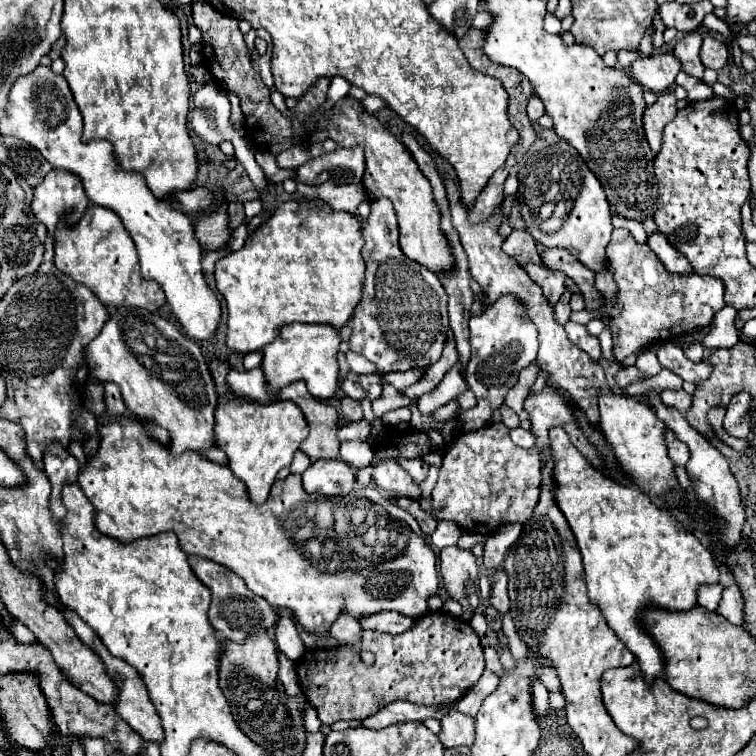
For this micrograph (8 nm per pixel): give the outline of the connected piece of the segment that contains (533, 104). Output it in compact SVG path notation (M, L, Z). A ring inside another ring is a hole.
M533 96L527 104L527 114L531 120L539 120L543 114L545 114L545 106L541 104L541 98L539 96Z

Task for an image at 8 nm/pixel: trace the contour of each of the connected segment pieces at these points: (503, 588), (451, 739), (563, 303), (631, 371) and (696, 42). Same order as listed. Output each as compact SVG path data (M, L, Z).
M503 568L495 570L491 576L491 596L489 596L489 604L501 612L501 616L509 610L509 596L507 596L507 574Z
M451 710L447 716L441 718L441 734L439 734L441 744L445 748L455 748L455 746L473 746L475 742L475 726L473 718L461 714L459 710Z
M567 290L567 292L561 296L561 300L555 304L555 320L557 320L561 326L565 326L565 324L567 324L569 314L571 314L571 308L569 308L569 298L571 298L571 292Z
M621 368L621 370L617 372L617 376L615 376L615 386L623 390L627 384L637 382L637 380L641 380L641 378L645 378L645 376L643 376L637 368Z
M695 30L687 36L683 36L681 40L677 40L677 44L673 46L673 54L681 60L683 64L683 72L695 76L695 78L701 78L703 76L703 64L701 64L701 58L699 58L699 48L701 48L701 32Z

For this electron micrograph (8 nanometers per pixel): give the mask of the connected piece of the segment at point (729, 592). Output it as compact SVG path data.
M733 584L733 586L729 586L729 588L723 590L723 598L721 598L721 604L719 604L717 612L719 612L721 616L725 616L731 624L737 624L737 626L743 624L745 600L743 600L743 596L741 596L739 584Z

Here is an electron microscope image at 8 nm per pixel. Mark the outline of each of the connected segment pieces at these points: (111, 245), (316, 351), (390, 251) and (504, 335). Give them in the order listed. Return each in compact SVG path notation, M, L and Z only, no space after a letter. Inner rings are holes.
M89 206L75 226L59 224L55 232L55 266L75 282L87 286L103 306L133 306L157 312L165 304L159 284L141 280L135 244L121 224L121 218L103 206Z
M289 324L281 330L281 336L263 348L261 368L267 380L267 392L281 390L291 382L305 380L307 388L315 398L327 400L337 390L337 352L339 352L339 334L333 328L313 328L311 324Z
M385 198L375 200L371 204L371 216L363 224L365 246L361 250L363 260L367 264L365 272L365 292L363 300L357 306L353 316L353 332L349 340L349 348L377 366L377 372L397 372L397 364L413 364L413 368L427 368L429 364L437 362L449 330L447 320L447 294L431 270L425 266L409 260L399 248L399 226L395 218L393 204Z
M503 296L503 300L497 304L487 306L481 316L471 316L469 330L471 360L467 362L463 376L469 384L469 390L473 390L477 396L477 406L459 414L459 426L463 430L475 430L491 424L493 412L503 404L505 394L515 386L519 372L535 362L537 356L537 328L527 318L525 308L513 296Z

